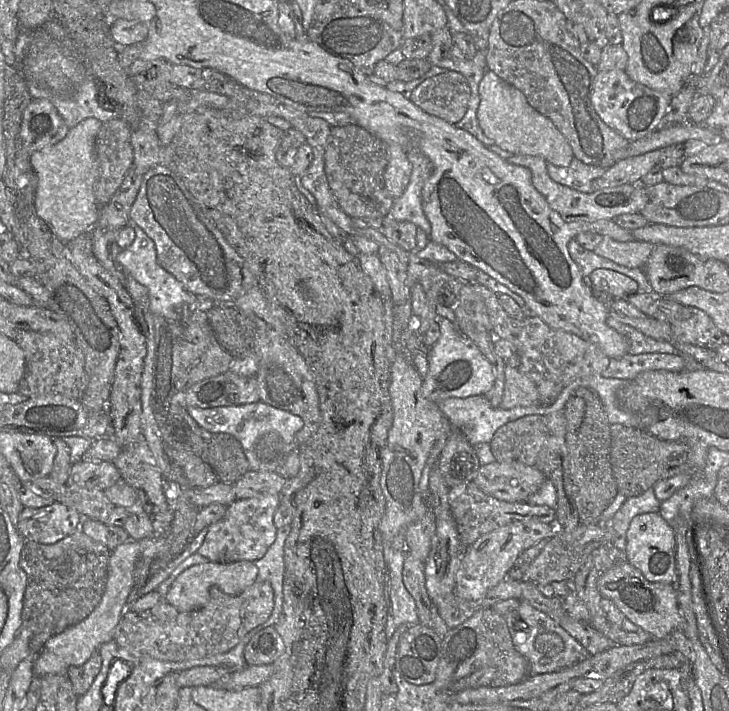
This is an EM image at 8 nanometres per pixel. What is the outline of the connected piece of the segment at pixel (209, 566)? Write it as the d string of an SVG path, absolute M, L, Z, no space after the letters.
M208 561L193 565L183 571L173 582L164 601L173 605L180 612L192 611L206 605L210 599L210 591L217 587L227 595L238 595L255 583L258 568L251 561L237 561L232 563L219 563Z

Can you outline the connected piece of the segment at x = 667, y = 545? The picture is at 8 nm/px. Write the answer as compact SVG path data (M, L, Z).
M659 512L635 516L627 530L626 560L649 582L671 584L675 569L675 532Z

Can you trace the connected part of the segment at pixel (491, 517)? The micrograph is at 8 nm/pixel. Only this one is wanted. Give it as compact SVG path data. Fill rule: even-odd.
M473 481L450 489L448 502L461 544L470 546L479 537L514 521L538 521L555 523L555 510L545 505L530 505L527 502L506 502L481 491Z

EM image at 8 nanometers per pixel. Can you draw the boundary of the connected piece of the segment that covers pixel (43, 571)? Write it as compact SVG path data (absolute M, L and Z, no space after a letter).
M81 529L55 544L26 540L19 563L27 575L22 627L30 630L33 637L58 622L67 622L71 627L87 618L102 599L110 555L107 546L93 540Z

